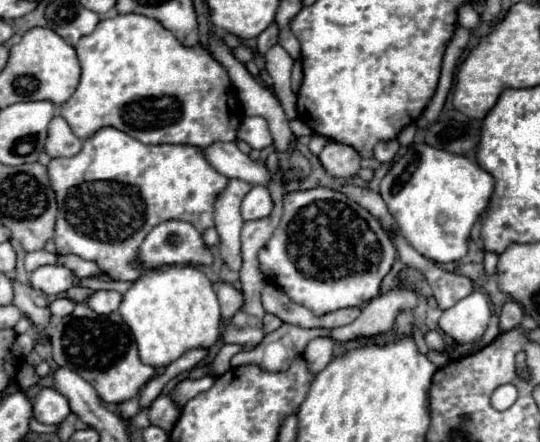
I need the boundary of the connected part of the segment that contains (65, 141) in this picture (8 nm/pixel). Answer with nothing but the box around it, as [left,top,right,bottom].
[45,117,83,157]

